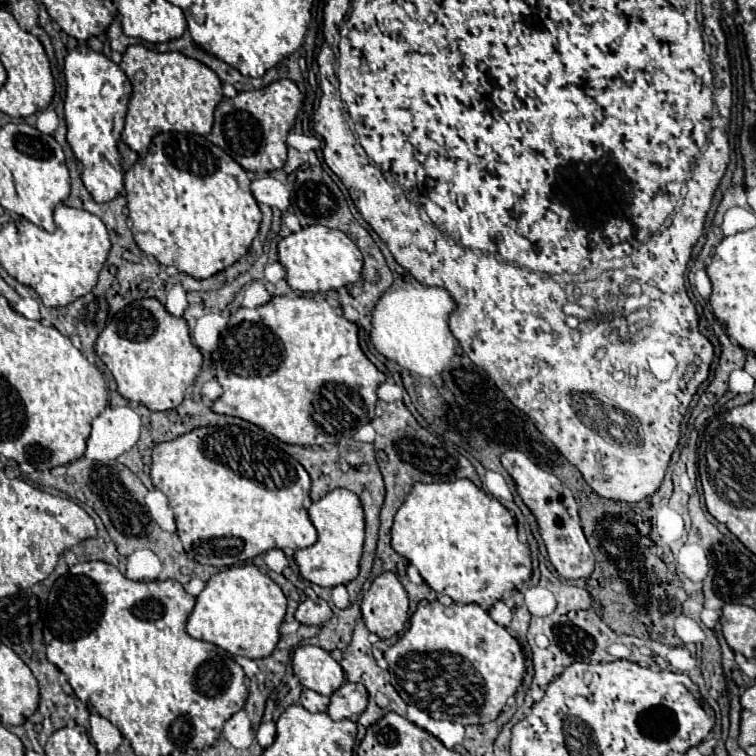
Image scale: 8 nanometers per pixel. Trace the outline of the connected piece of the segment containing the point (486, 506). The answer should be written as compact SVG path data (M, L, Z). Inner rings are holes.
M466 478L444 484L414 484L394 516L392 544L398 554L418 568L420 576L432 590L450 596L454 602L476 602L490 608L506 590L516 588L532 574L530 548L518 540L512 514L494 496L486 494Z

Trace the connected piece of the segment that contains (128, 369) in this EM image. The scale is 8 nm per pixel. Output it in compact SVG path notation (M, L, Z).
M156 298L136 300L118 312L98 336L96 354L114 374L118 392L152 412L178 408L186 386L194 384L202 366L202 354L190 342L186 320L168 314Z

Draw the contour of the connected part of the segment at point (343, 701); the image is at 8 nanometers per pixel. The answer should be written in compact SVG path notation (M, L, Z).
M344 682L332 696L328 706L328 716L332 720L344 720L344 718L356 718L364 712L368 702L368 692L362 684Z

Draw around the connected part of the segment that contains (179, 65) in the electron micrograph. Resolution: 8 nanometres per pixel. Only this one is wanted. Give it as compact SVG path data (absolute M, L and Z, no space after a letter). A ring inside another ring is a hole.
M128 46L120 68L132 82L132 94L128 102L128 114L126 114L126 126L122 130L122 140L138 154L146 154L146 148L150 146L150 140L158 132L194 132L194 134L208 134L214 124L214 108L222 100L222 84L208 66L202 62L188 58L180 52L154 52L144 46Z

